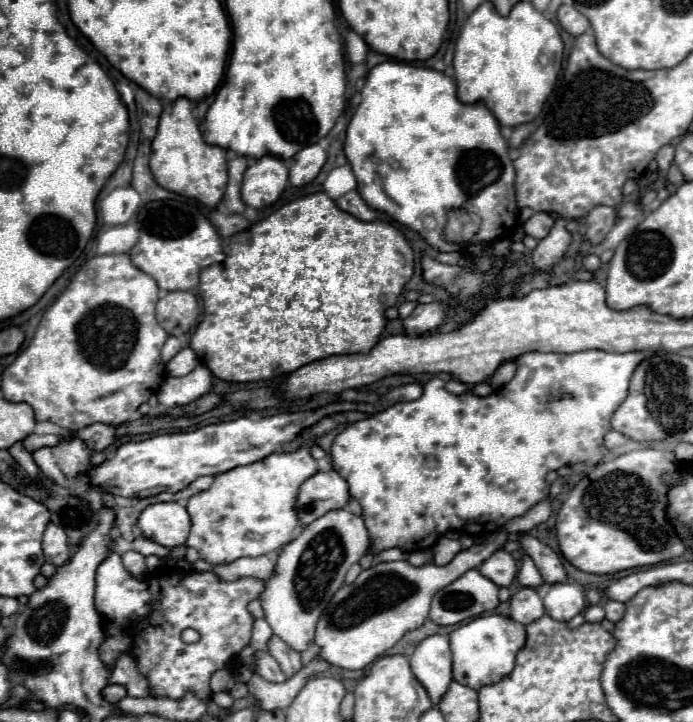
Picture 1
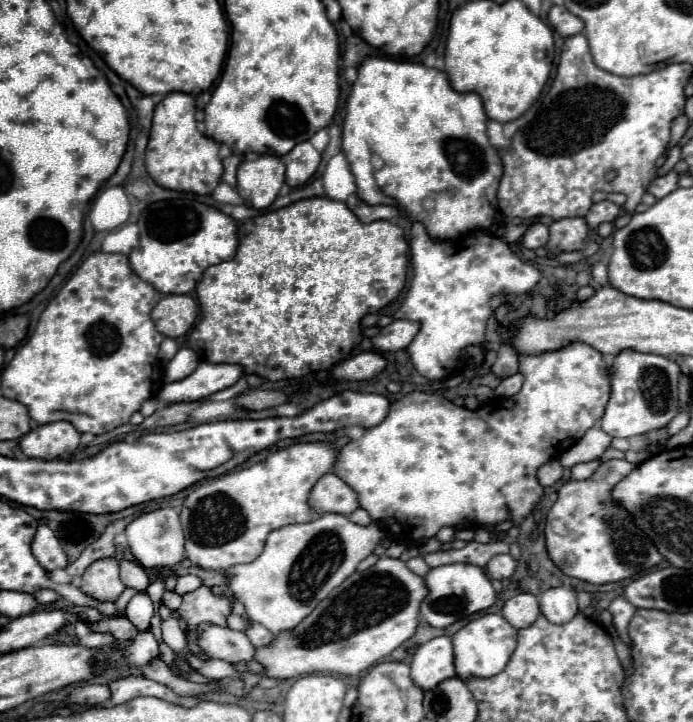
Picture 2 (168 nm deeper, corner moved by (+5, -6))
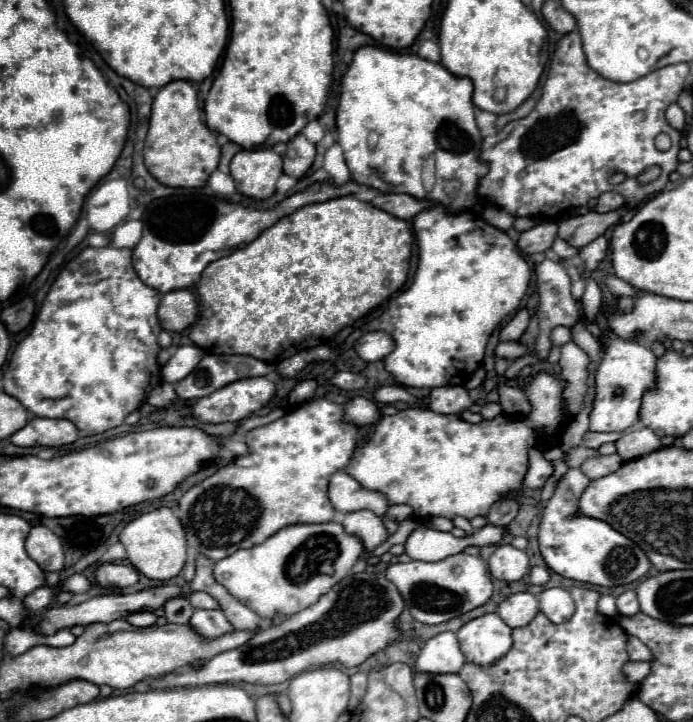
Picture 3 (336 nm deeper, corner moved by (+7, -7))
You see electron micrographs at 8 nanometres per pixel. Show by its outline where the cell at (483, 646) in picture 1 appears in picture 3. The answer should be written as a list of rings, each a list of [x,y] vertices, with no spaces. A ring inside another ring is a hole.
[[[489,613],[465,623],[457,631],[457,639],[469,663],[487,665],[511,649],[511,627],[497,613]]]

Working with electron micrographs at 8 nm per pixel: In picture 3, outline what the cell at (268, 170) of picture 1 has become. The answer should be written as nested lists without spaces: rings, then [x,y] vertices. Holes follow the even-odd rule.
[[[273,149],[239,151],[231,159],[231,177],[237,189],[253,199],[267,199],[283,173],[283,159]]]

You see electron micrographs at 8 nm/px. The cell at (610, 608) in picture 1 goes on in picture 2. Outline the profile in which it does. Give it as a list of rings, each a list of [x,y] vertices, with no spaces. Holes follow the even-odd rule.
[[[619,596],[619,598],[615,598],[615,600],[609,604],[607,610],[613,614],[613,626],[615,626],[615,630],[619,632],[621,640],[623,640],[625,644],[629,644],[627,624],[629,624],[633,612],[635,612],[635,606],[629,606],[629,602],[625,602],[625,598]]]

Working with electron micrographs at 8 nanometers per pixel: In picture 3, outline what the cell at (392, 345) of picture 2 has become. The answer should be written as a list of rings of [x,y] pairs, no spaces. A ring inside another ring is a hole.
[[[383,331],[363,333],[355,341],[355,351],[363,361],[379,361],[383,355],[387,355],[387,351],[391,351],[391,339],[387,339]]]

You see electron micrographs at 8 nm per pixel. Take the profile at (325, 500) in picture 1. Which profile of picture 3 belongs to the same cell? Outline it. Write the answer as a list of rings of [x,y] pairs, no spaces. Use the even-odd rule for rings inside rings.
[[[337,471],[329,481],[329,499],[333,507],[341,513],[369,509],[379,517],[385,517],[389,509],[389,499],[381,491],[371,491],[361,487],[351,475],[345,471]]]

